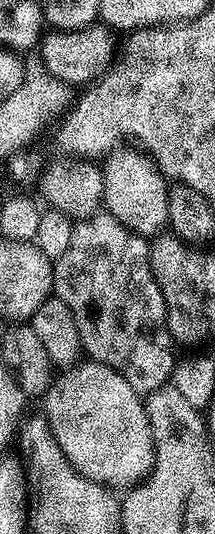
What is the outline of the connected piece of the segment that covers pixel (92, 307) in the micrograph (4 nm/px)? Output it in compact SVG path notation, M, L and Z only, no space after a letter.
M96 213L87 219L75 223L69 249L54 260L55 286L54 298L65 301L77 321L77 333L81 337L83 351L94 362L109 365L140 396L146 397L159 387L163 387L172 378L177 362L176 344L167 328L167 310L165 297L153 277L151 268L151 249L148 240L142 235L130 231L121 221L106 213Z

